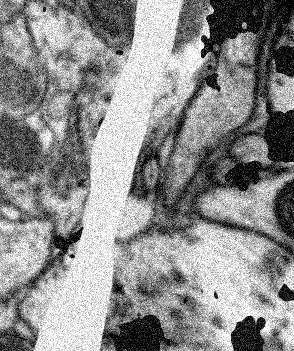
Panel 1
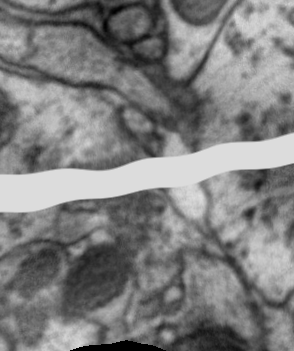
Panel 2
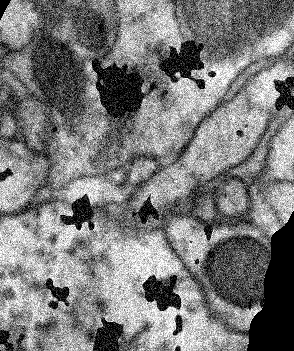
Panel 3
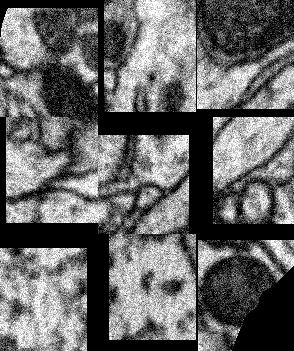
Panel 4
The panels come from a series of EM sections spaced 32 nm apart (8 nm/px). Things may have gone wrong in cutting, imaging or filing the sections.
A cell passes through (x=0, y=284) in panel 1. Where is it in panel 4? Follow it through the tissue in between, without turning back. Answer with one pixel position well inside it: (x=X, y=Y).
(x=21, y=168)

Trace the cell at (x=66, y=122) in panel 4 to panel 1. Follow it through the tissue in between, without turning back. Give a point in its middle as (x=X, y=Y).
(x=21, y=194)

